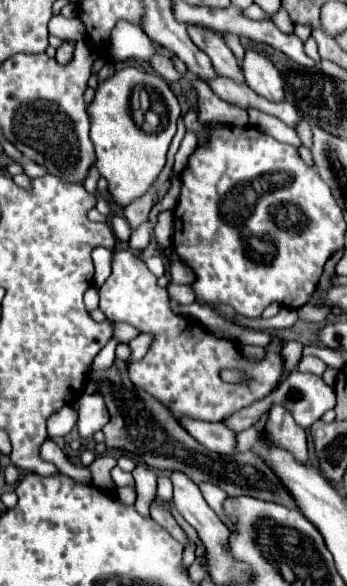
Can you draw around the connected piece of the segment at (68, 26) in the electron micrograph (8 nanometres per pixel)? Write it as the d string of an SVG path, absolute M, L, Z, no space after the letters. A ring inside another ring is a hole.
M53 16L49 22L49 34L59 36L63 40L81 40L85 36L85 24L79 22L81 18L67 20L63 16Z

